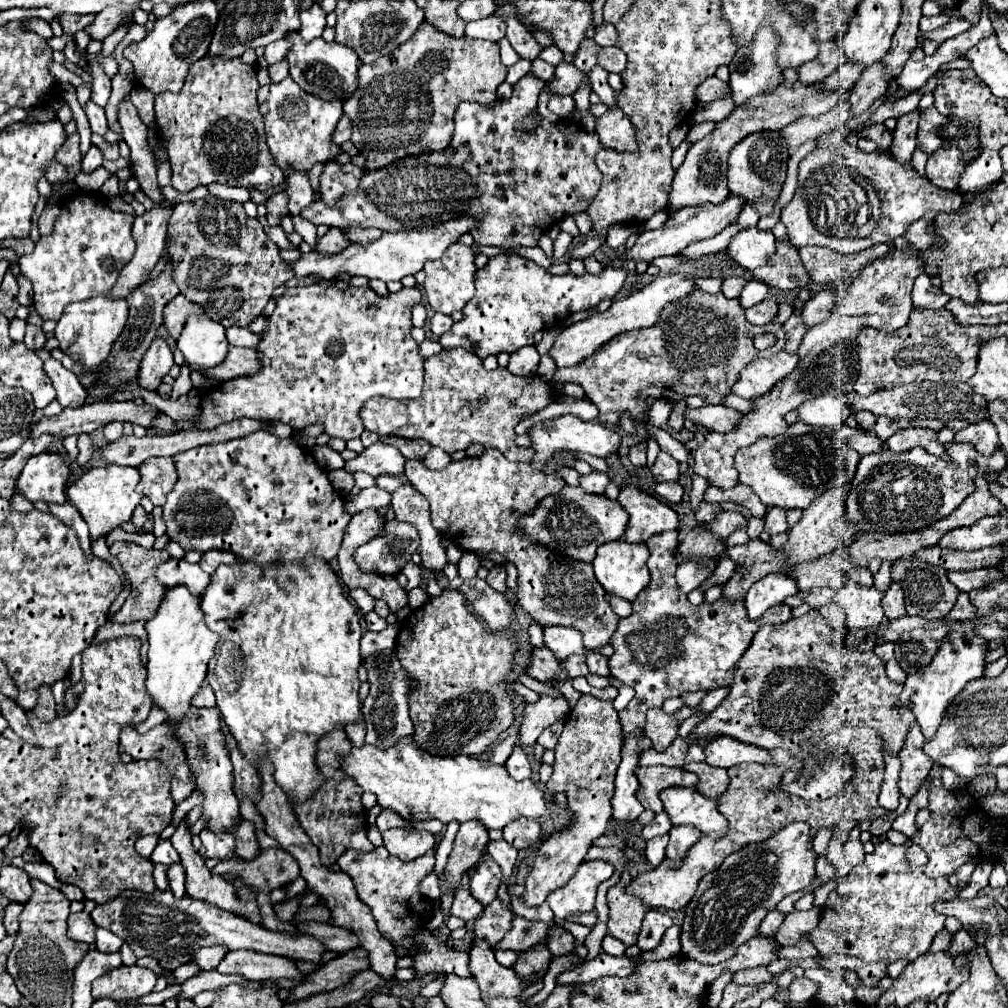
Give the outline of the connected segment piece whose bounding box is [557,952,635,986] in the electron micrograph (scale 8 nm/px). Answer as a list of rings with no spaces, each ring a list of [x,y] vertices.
[[[601,952],[597,958],[573,968],[565,970],[557,976],[557,984],[581,984],[581,982],[593,982],[603,976],[627,976],[631,974],[635,964],[627,956],[609,956],[607,952]]]

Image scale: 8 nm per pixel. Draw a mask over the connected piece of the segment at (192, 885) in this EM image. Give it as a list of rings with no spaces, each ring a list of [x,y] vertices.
[[[181,822],[181,824],[175,828],[175,834],[171,836],[171,844],[173,844],[173,848],[179,852],[179,856],[181,856],[181,864],[183,864],[185,874],[187,874],[185,886],[187,886],[187,894],[189,894],[189,896],[199,898],[199,900],[205,900],[205,902],[209,902],[209,904],[219,906],[221,910],[229,910],[229,912],[233,912],[233,914],[239,914],[239,916],[247,918],[249,922],[257,922],[257,924],[259,924],[259,908],[257,908],[257,902],[237,900],[235,888],[233,888],[225,878],[209,874],[209,866],[205,864],[205,860],[203,860],[203,858],[193,850],[193,846],[191,846],[191,832],[189,832],[189,828],[185,826],[185,822]]]

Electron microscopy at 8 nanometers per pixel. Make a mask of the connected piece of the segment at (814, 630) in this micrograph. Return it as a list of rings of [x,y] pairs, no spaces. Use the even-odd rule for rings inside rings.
[[[809,610],[805,616],[791,618],[785,624],[761,626],[737,664],[727,698],[695,726],[693,734],[701,740],[729,736],[759,748],[785,748],[793,752],[797,758],[803,758],[807,774],[787,770],[781,790],[807,800],[825,800],[839,794],[849,786],[855,766],[845,748],[833,748],[827,756],[813,756],[801,742],[825,746],[825,738],[839,726],[871,726],[883,738],[883,754],[897,754],[915,722],[913,714],[901,706],[899,694],[903,686],[887,678],[885,660],[875,652],[837,648],[829,642],[829,634],[831,628],[817,610]],[[837,760],[843,762],[841,768],[835,766]]]

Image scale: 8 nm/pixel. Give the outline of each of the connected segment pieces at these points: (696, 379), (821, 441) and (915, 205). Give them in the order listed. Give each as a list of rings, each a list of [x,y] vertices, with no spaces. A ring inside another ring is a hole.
[[[695,290],[687,298],[669,304],[665,310],[669,332],[663,324],[657,324],[645,330],[619,334],[577,366],[557,368],[553,380],[561,384],[581,384],[587,398],[599,408],[599,420],[609,426],[617,426],[623,410],[629,410],[633,420],[647,420],[647,396],[681,400],[697,394],[707,404],[721,404],[723,396],[729,394],[731,386],[737,382],[739,370],[755,358],[777,354],[785,346],[783,326],[749,324],[739,300],[729,300],[721,292],[707,294],[703,290]],[[759,334],[775,334],[775,346],[755,350],[753,340]]]
[[[799,420],[781,436],[761,438],[737,450],[735,470],[739,472],[739,482],[747,484],[767,508],[805,510],[817,496],[825,494],[825,490],[849,484],[859,458],[857,450],[849,448],[845,440],[839,440],[831,428],[807,426]]]
[[[841,144],[839,148],[817,148],[799,162],[799,186],[793,200],[783,208],[781,222],[787,226],[789,242],[793,246],[827,246],[843,254],[853,254],[865,250],[873,244],[889,244],[899,236],[905,236],[909,226],[919,220],[925,212],[955,212],[961,206],[961,194],[957,190],[947,192],[927,178],[919,176],[913,168],[905,170],[901,164],[893,162],[887,154],[881,152],[861,152],[857,146]]]

